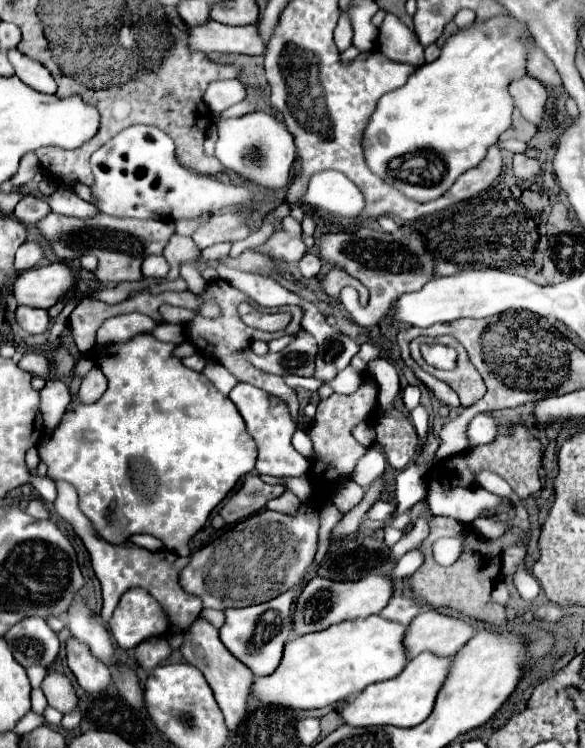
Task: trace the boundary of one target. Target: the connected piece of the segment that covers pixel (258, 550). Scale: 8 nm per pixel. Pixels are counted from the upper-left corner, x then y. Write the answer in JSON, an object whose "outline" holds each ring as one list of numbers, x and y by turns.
{"outline":[[302,503,294,517,268,511,268,509,262,513,256,513,236,523,228,531,224,531,218,539,214,539,200,551,192,553,188,565,180,573,180,585,186,593,200,597,204,609,226,611,230,607,246,607,246,605,274,599,276,595,288,589,294,589,304,581,306,571,312,565,316,549,318,549,318,527,320,527,318,509,314,509,314,505,310,503]]}

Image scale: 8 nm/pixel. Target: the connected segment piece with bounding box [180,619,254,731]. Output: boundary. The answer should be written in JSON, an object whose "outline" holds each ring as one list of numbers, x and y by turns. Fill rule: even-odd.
{"outline":[[196,619,194,625,184,633,184,643,182,643,180,651,190,665,194,665,202,671,204,679,208,681,210,689,214,691,214,697,224,713,228,729,236,731,240,727,240,723,244,721,244,715,248,709,250,687,254,683,252,671,248,671,248,667,244,663,238,663,238,659,234,659,234,655,220,641,218,631,214,627,210,627,210,623,206,623,204,619]]}

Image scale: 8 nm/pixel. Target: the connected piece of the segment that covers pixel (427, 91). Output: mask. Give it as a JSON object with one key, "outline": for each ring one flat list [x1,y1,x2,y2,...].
{"outline":[[498,15,488,21,474,21,464,29,458,29,444,41,442,53,434,63,426,63,410,75,406,85,386,93,370,117,364,131,364,151,368,167,398,187,404,195,416,201,432,201,444,195,450,185,470,167,476,167,490,145,510,127,514,99,508,95,512,81,522,79,526,71,526,59,530,51,532,33,526,23,512,15]]}

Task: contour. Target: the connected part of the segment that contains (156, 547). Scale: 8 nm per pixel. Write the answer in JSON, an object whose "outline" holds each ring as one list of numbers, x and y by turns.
{"outline":[[136,534,130,537,130,541,132,541,134,545,144,547,144,549,150,549,150,551,160,551,160,549,164,549,164,543,158,541,154,535]]}

